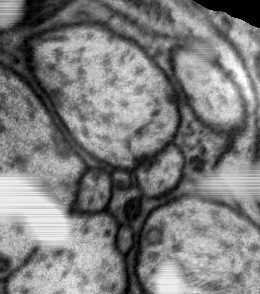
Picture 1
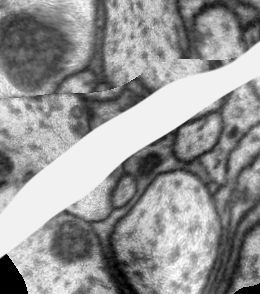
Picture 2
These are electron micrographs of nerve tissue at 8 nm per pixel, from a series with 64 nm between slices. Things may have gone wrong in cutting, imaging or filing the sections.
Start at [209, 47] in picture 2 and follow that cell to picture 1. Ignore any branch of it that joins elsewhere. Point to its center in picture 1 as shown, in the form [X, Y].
[213, 96]

